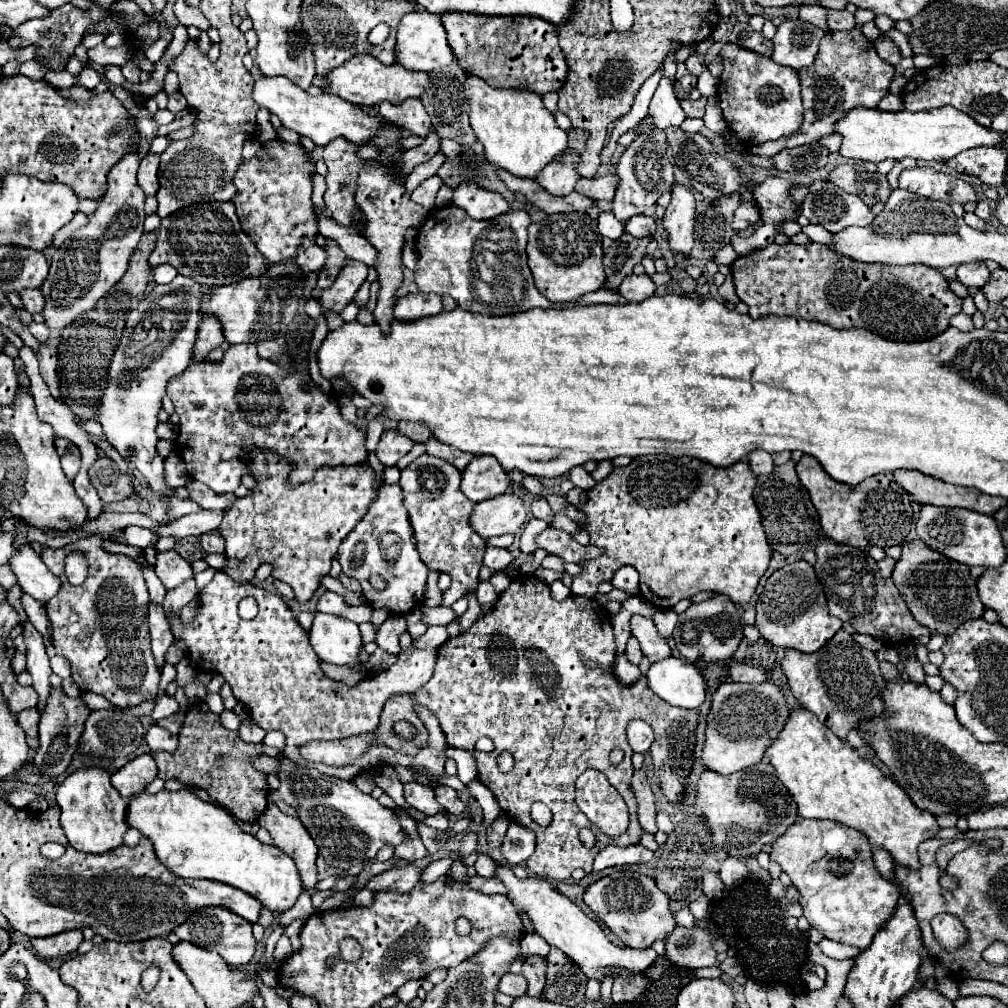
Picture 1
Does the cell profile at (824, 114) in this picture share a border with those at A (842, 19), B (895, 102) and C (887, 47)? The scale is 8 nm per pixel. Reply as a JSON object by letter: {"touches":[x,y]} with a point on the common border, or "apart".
{"A":{"touches":[838,30]},"B":{"touches":[882,99]},"C":{"touches":[883,59]}}

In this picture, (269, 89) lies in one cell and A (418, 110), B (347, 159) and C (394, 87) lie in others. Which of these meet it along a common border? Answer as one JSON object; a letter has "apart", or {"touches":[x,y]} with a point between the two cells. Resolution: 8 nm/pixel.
{"A":{"touches":[381,116]},"B":{"touches":[344,140]},"C":{"touches":[341,97]}}

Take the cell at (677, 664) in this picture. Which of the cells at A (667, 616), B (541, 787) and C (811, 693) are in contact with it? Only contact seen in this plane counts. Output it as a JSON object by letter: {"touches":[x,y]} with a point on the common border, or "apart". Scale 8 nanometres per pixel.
{"A":"apart","B":{"touches":[665,700]},"C":"apart"}

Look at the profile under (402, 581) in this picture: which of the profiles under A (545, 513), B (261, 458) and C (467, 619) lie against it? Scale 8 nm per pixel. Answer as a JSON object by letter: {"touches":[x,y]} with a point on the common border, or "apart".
{"A":"apart","B":{"touches":[357,522]},"C":"apart"}

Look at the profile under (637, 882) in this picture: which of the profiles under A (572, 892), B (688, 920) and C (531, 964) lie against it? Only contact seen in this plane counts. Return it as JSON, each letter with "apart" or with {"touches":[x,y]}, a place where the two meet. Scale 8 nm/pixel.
{"A":{"touches":[586,903]},"B":{"touches":[675,920]},"C":"apart"}

